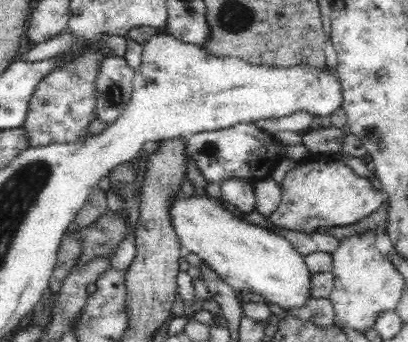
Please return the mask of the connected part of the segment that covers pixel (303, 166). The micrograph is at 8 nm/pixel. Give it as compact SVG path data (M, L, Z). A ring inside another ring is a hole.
M320 158L316 162L298 162L298 166L286 176L282 186L282 204L270 216L270 220L278 228L310 234L314 228L358 224L372 212L380 210L384 200L384 192L374 188L372 178L354 174L350 166L338 162L338 158Z

